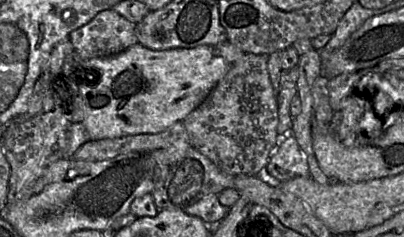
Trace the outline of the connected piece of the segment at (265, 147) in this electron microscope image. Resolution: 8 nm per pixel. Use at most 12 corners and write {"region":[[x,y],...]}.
{"region":[[245,53],[181,121],[232,176],[280,142],[267,55]]}

